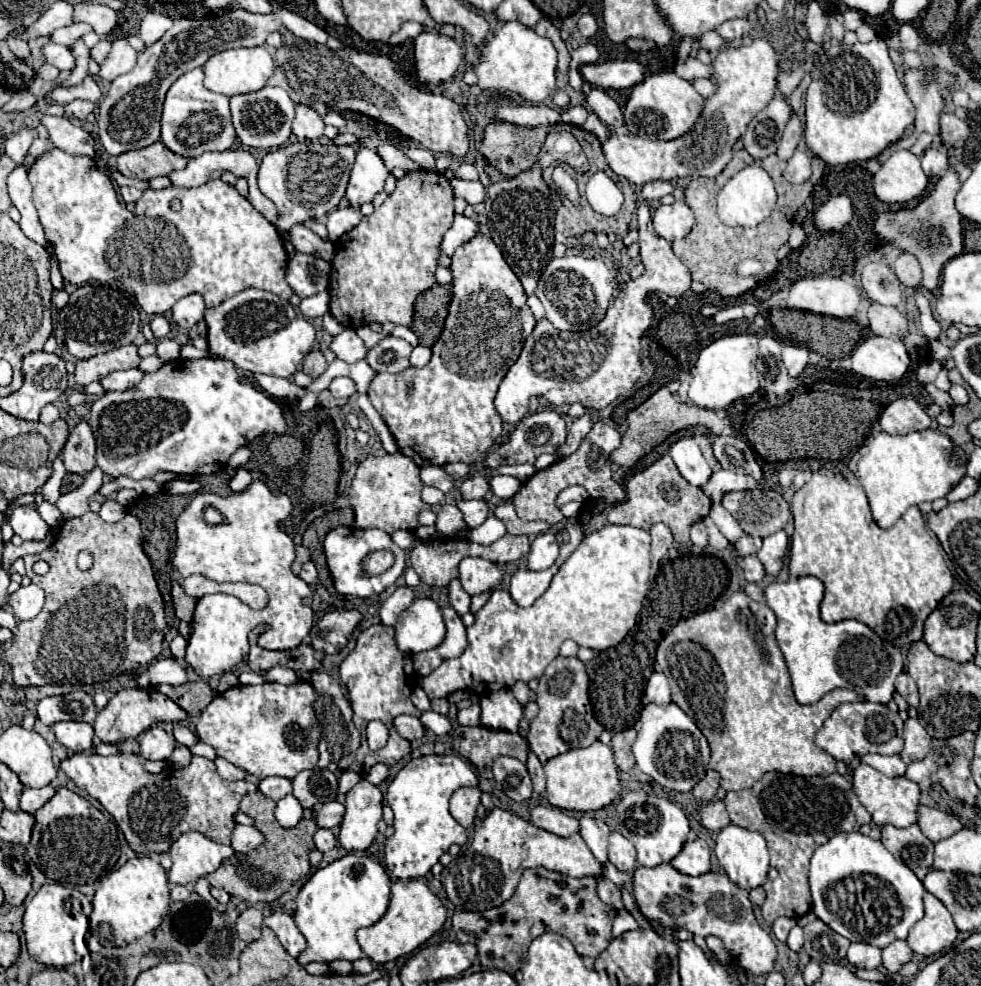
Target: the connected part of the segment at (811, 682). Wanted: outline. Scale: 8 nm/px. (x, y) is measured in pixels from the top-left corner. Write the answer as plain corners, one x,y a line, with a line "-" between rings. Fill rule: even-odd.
802,576
788,582
772,582
764,590
766,604
778,618
776,640
786,658
792,688
800,704
814,704
826,692
846,688
858,692
864,700
888,704
894,694
894,680
902,672
902,654
890,642
884,642
874,630
858,620
826,624
820,618
824,586
814,576

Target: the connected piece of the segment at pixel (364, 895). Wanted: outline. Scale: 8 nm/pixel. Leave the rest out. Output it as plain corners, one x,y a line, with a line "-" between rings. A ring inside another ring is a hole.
346,854
328,866
318,868
296,896
294,922
308,942
296,962
306,966
310,962
330,964
332,960
354,962
362,958
356,930
372,926
384,916
390,900
390,884
392,882
380,862
362,854

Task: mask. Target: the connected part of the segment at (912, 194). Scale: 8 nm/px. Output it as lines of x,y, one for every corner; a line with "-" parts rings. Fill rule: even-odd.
910,150
894,152
874,174
874,194
886,204
902,204
918,198
928,184
920,160

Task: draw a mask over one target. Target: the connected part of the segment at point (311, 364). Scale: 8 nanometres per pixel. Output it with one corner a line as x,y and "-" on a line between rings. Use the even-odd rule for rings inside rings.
312,350
312,352
304,358
302,372
308,374
308,376
312,376
312,378
318,378
326,368
328,368
328,364
326,364
322,352
320,352
320,350

